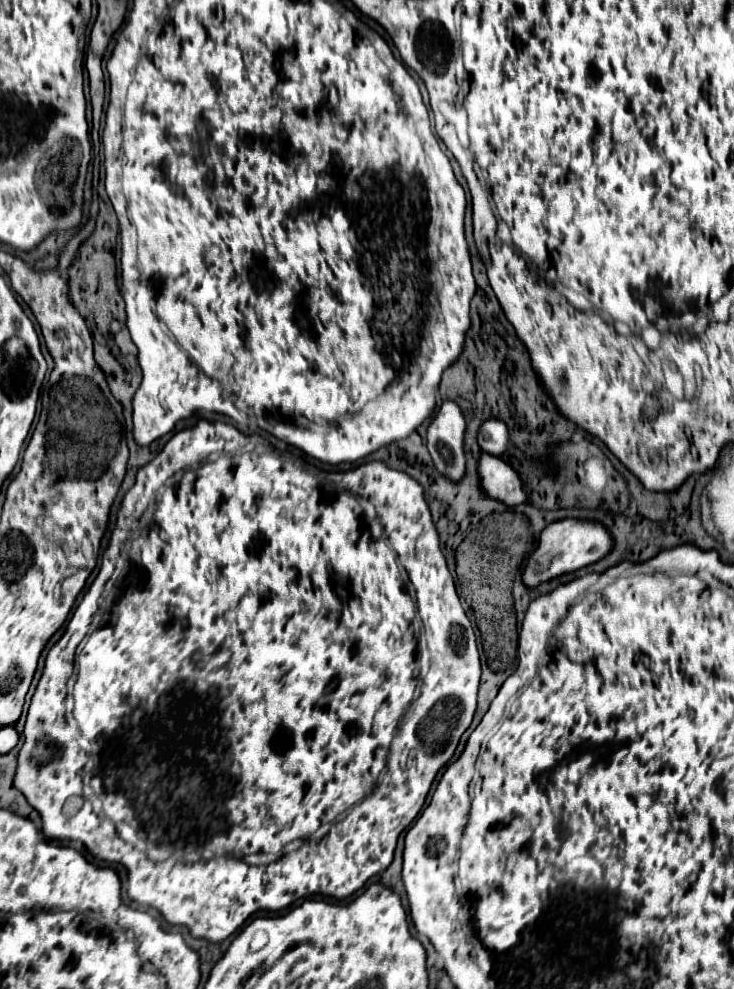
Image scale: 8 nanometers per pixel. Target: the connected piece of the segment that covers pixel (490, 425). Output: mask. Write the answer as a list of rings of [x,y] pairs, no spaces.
[[[488,419],[478,431],[478,443],[484,453],[502,455],[510,445],[510,433],[502,419]]]

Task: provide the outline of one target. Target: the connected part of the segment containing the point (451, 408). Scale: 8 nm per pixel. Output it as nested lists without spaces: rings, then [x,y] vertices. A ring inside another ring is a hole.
[[[444,401],[428,427],[428,451],[438,473],[450,481],[460,481],[466,473],[464,455],[466,419],[454,401]]]

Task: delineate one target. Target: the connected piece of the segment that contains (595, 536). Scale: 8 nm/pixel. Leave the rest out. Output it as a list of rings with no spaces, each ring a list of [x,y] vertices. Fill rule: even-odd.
[[[560,519],[550,523],[538,541],[536,551],[530,555],[528,565],[524,569],[524,583],[528,587],[536,587],[542,581],[548,581],[552,577],[558,577],[562,573],[570,573],[576,571],[584,565],[596,563],[602,557],[606,557],[614,547],[614,537],[608,531],[608,527],[604,527],[598,521],[588,521],[588,519]]]

